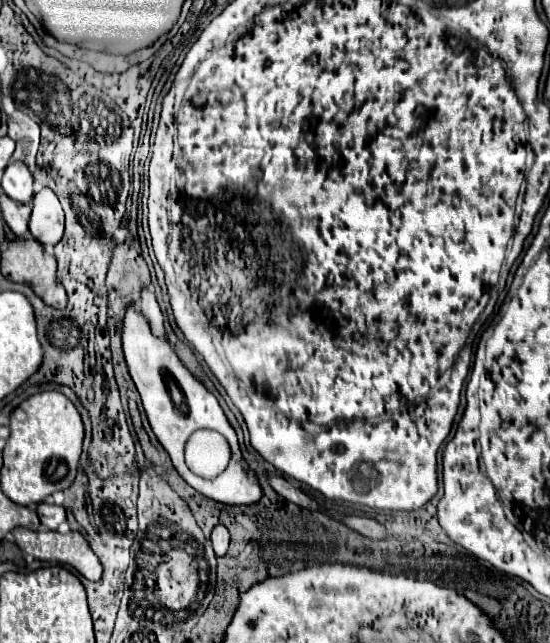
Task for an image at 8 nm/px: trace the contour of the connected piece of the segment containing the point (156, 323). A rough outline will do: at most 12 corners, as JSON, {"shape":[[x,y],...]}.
{"shape":[[153,287],[141,293],[141,311],[155,335],[163,335],[163,313]]}

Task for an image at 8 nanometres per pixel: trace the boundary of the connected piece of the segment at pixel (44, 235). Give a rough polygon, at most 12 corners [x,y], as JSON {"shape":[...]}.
{"shape":[[51,189],[35,193],[29,231],[45,247],[63,237]]}

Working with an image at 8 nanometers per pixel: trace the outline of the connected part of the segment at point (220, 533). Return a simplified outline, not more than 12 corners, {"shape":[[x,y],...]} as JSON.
{"shape":[[223,525],[211,533],[213,551],[217,557],[227,553],[229,533]]}

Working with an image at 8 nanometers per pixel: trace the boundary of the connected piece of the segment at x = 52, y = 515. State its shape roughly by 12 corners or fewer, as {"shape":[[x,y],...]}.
{"shape":[[39,503],[41,525],[57,529],[65,521],[61,505]]}

